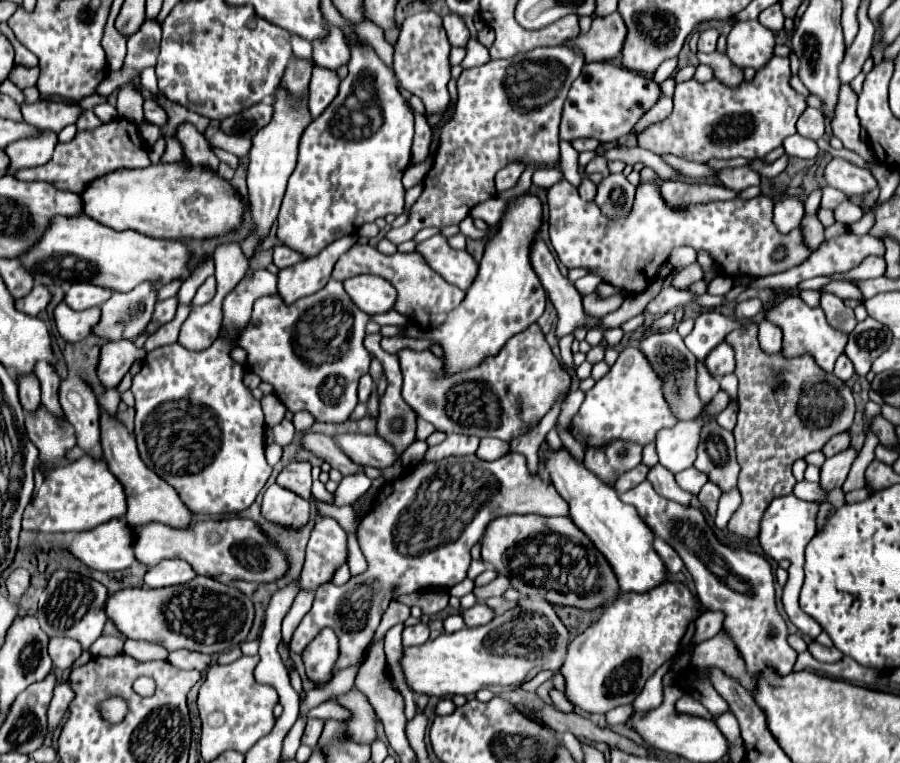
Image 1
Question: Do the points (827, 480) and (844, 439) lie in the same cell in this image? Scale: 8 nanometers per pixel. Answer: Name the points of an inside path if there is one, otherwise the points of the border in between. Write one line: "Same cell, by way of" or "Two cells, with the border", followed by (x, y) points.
Two cells, with the border (825, 459), (833, 458), (834, 456), (836, 456), (836, 454), (844, 452), (844, 450), (847, 450), (850, 447)

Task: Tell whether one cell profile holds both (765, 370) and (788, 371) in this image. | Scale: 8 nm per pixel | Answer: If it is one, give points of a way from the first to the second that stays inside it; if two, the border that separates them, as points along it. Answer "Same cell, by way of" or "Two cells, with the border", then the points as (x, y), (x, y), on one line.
Same cell, by way of (776, 377)

